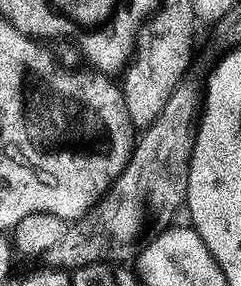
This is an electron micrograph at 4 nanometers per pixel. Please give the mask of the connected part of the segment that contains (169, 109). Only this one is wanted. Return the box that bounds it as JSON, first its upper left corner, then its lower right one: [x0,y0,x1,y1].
[46,85,200,269]

